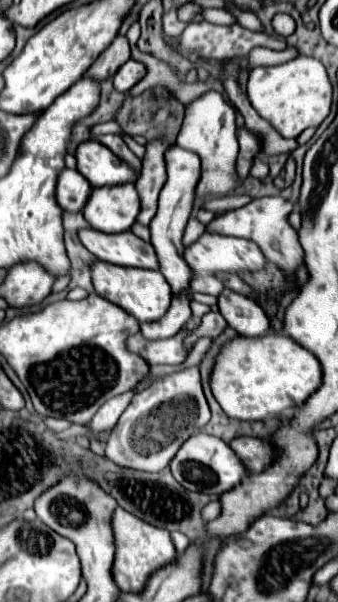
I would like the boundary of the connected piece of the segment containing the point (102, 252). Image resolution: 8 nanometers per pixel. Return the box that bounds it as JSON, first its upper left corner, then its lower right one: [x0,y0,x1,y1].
[78,229,160,269]

